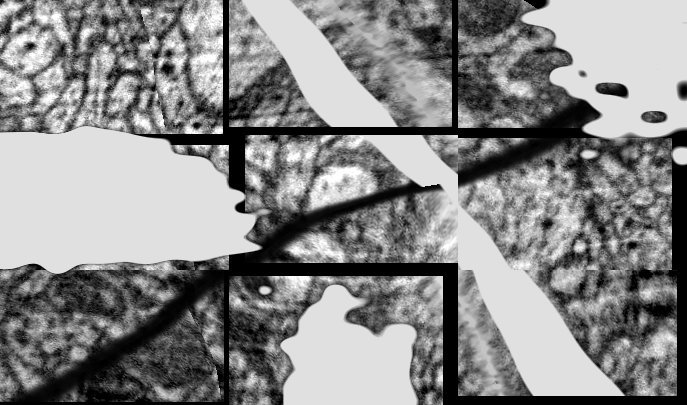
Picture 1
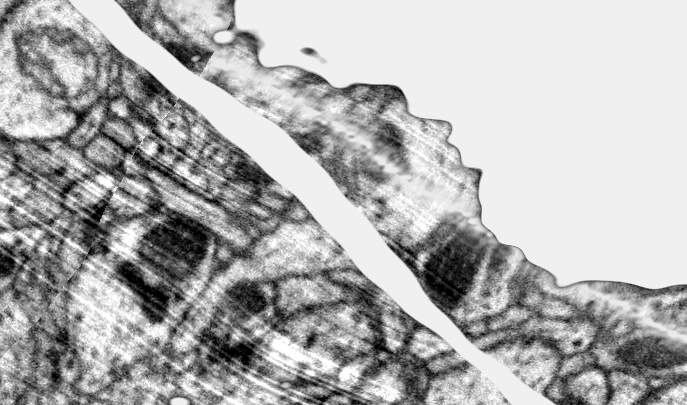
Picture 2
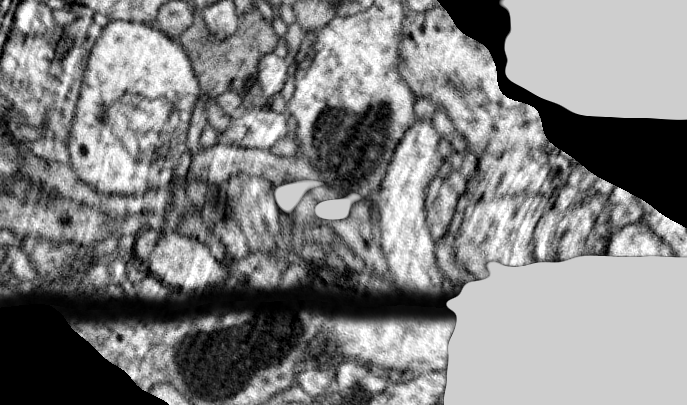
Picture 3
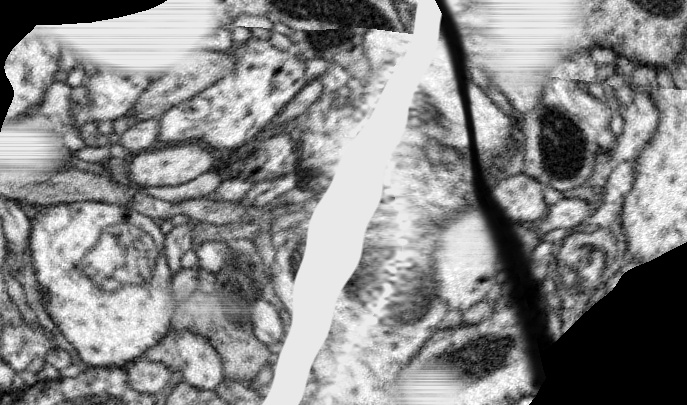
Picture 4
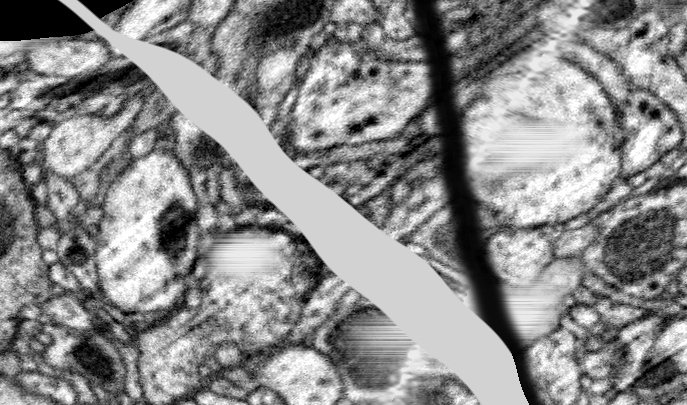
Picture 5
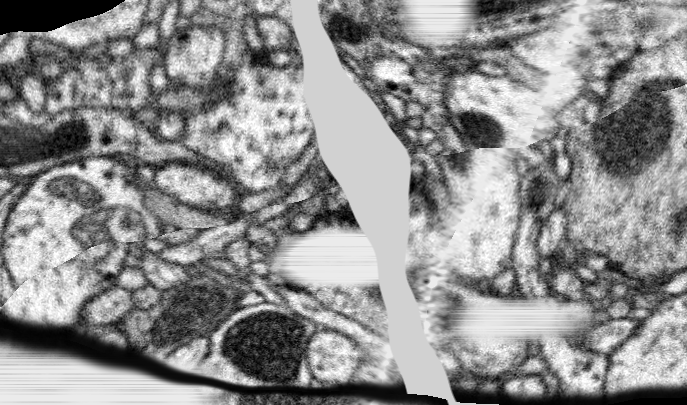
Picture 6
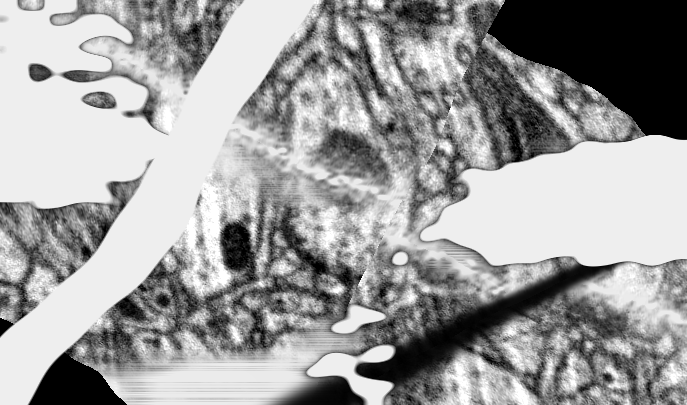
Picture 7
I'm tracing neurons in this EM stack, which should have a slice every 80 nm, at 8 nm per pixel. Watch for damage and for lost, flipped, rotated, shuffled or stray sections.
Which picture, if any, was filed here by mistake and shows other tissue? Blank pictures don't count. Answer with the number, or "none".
1

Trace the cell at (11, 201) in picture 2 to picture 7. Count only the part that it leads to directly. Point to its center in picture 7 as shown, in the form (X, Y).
(514, 332)

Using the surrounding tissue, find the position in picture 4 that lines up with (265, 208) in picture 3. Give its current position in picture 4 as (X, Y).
(254, 205)

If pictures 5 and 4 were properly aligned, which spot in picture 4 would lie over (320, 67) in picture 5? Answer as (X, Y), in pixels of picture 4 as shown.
(259, 49)

